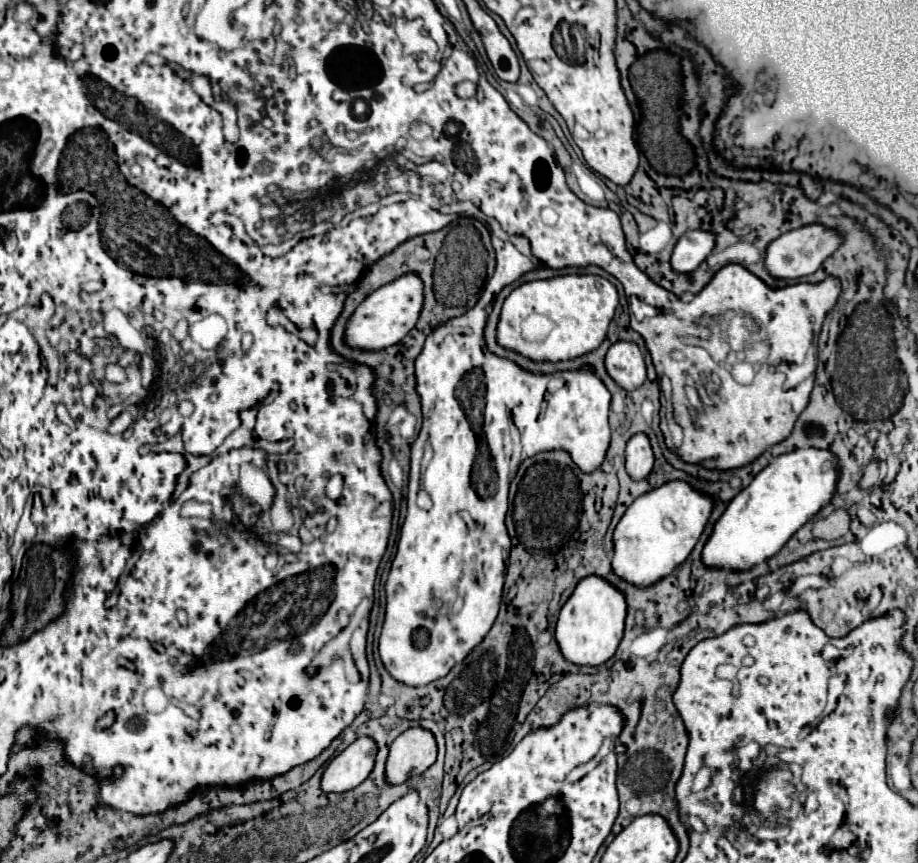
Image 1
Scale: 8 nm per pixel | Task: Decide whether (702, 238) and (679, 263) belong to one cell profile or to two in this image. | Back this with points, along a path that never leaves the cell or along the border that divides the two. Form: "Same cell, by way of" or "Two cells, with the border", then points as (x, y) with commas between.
Same cell, by way of (695, 257)

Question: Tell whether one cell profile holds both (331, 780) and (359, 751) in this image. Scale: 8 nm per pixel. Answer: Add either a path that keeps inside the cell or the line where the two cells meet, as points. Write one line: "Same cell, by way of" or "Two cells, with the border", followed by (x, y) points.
Same cell, by way of (352, 773)

